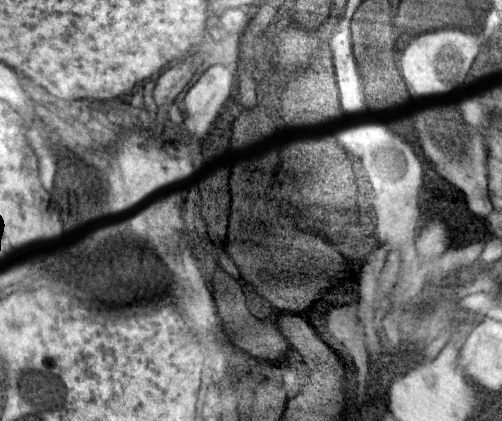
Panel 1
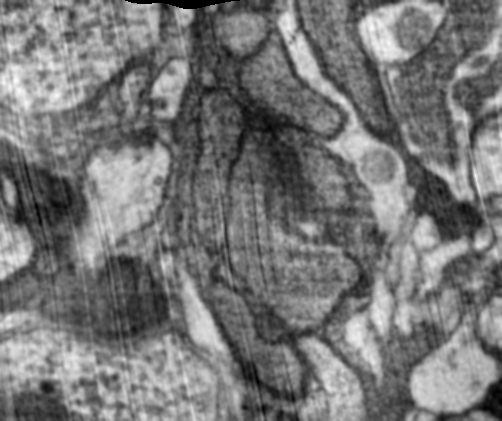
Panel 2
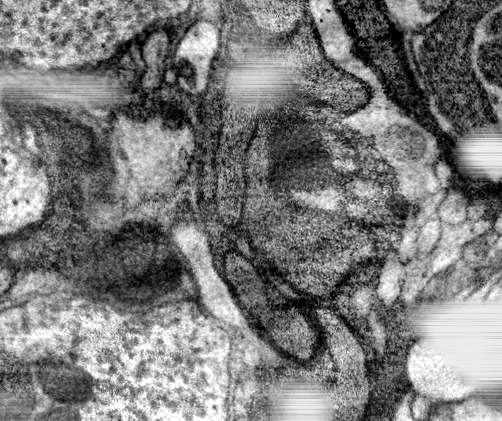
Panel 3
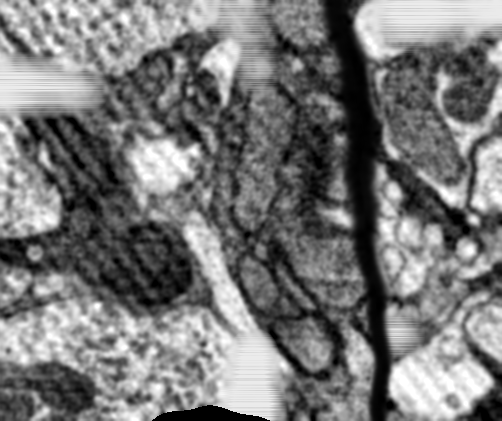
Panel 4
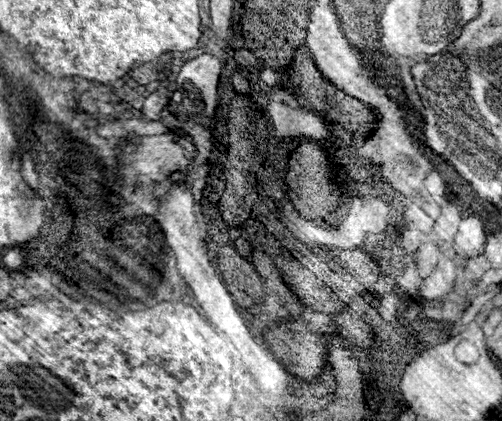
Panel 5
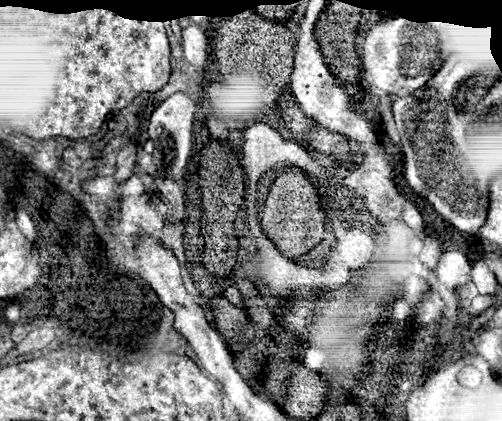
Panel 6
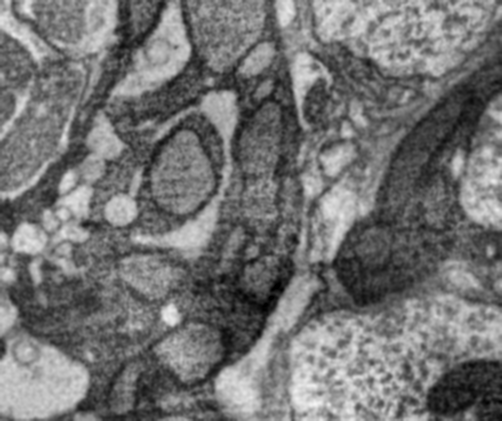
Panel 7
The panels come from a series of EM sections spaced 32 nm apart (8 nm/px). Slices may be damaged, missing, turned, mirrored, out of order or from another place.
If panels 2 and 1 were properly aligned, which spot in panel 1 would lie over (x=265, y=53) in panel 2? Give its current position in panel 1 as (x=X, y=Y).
(x=315, y=77)

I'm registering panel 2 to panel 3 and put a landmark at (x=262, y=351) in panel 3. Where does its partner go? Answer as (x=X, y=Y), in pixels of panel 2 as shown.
(x=253, y=389)

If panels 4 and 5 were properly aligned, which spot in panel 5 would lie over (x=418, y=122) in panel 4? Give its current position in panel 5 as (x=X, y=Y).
(x=458, y=113)

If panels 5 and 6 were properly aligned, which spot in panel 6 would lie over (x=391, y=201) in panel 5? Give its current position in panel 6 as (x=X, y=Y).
(x=372, y=234)

